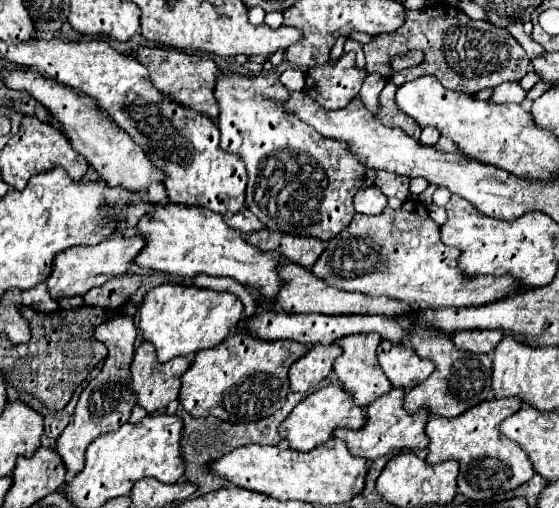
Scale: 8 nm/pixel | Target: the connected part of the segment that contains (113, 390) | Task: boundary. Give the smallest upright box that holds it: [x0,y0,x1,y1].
[57,317,137,475]

